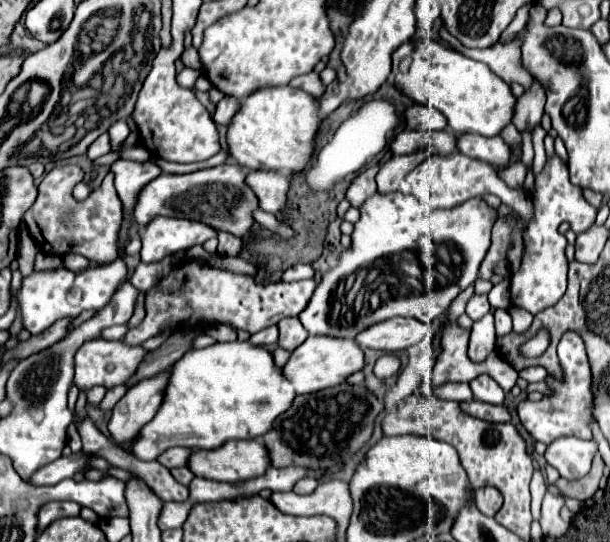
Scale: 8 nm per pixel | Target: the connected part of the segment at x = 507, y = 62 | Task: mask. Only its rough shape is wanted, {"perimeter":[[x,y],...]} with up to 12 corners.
{"perimeter":[[445,27],[439,37],[461,55],[485,63],[505,83],[529,87],[519,39],[489,49],[461,45]]}

